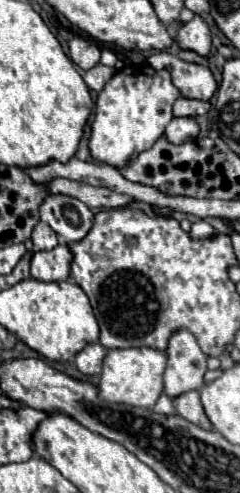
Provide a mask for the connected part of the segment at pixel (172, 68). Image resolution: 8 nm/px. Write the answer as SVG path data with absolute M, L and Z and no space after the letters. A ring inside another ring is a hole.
M163 51L163 53L153 53L149 59L149 65L153 69L167 69L173 85L181 91L183 97L187 99L199 99L199 101L209 101L217 89L217 81L213 73L195 63L185 63L179 57Z

